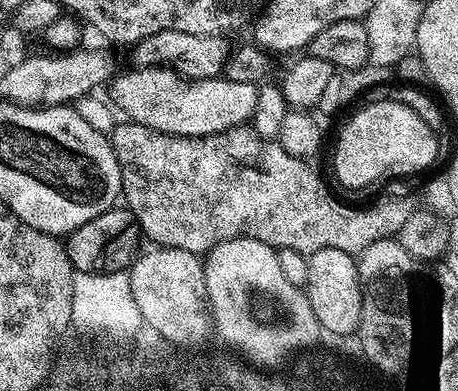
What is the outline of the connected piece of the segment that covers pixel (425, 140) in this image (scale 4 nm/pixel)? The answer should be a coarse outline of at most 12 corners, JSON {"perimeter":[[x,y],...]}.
{"perimeter":[[395,101],[358,106],[333,147],[357,191],[437,159],[438,132]]}

